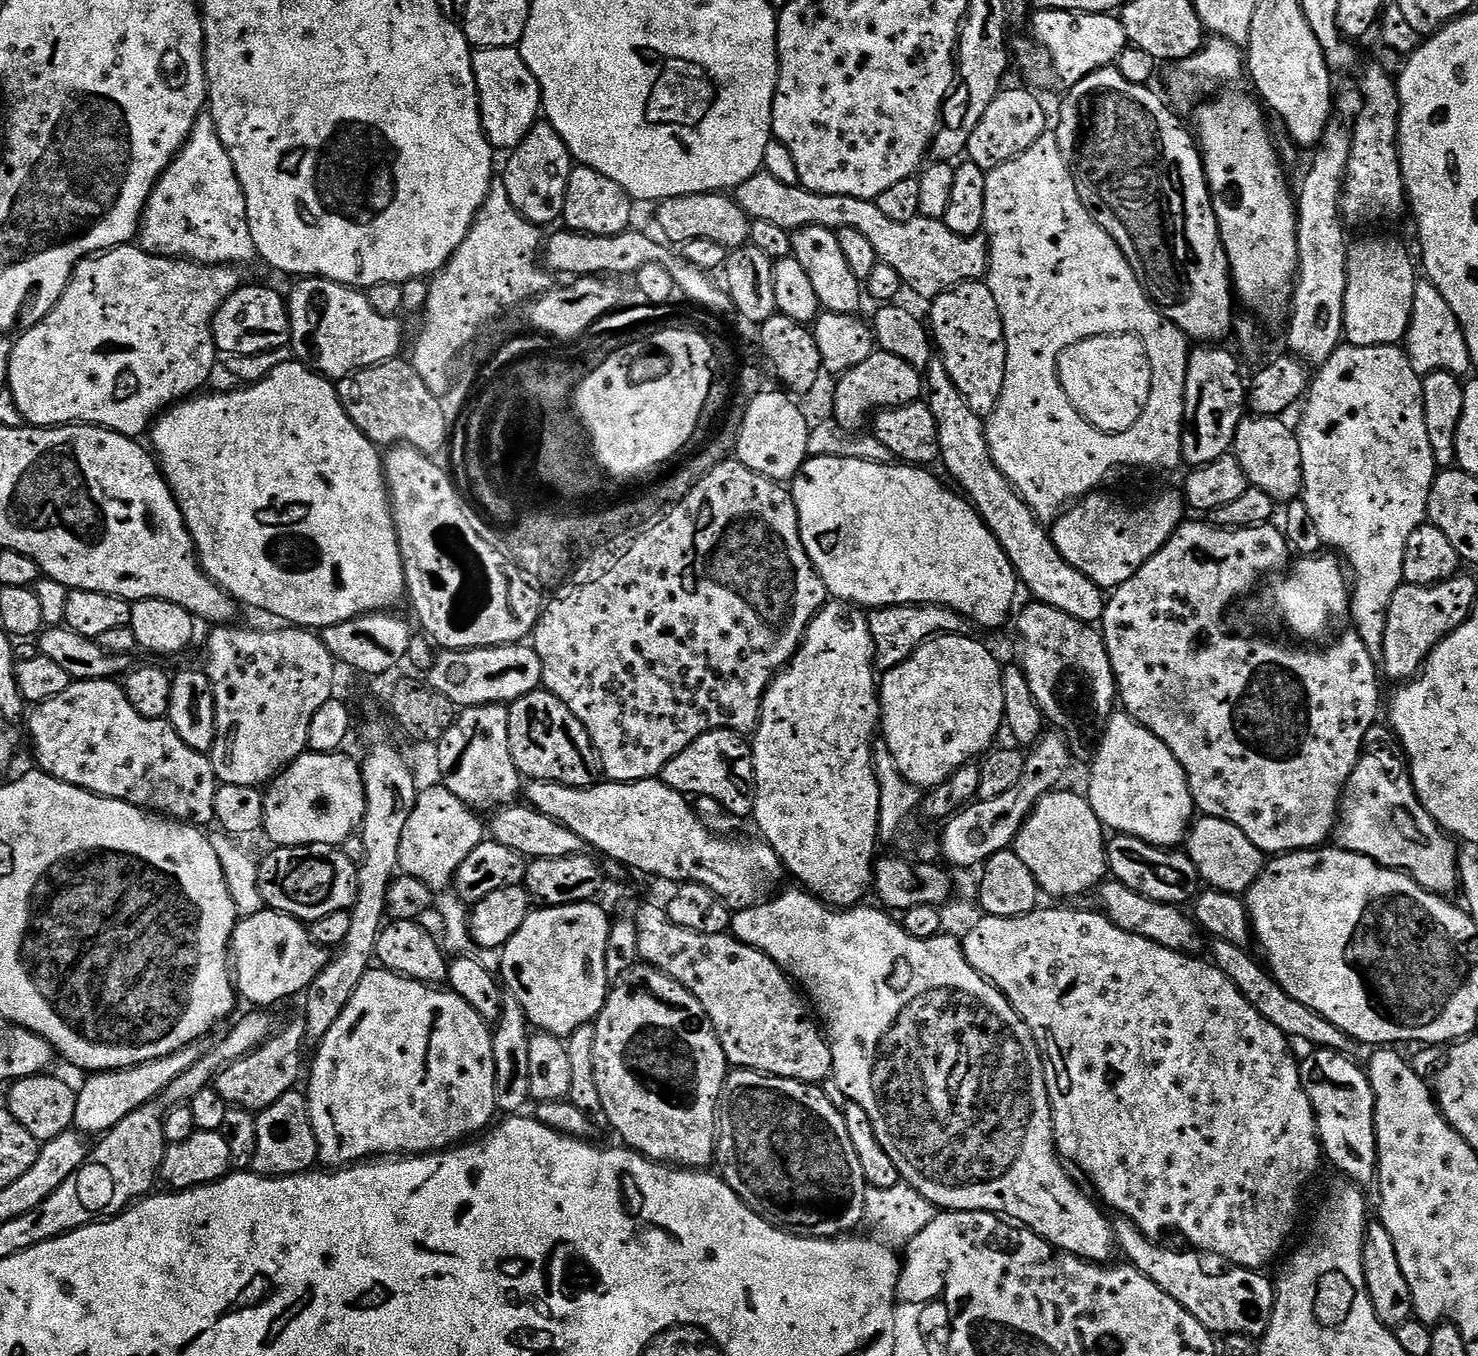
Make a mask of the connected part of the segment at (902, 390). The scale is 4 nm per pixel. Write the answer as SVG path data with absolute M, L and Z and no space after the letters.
M873 351L866 362L854 366L836 380L833 417L848 434L856 434L860 427L869 423L870 417L885 408L901 408L915 404L922 396L922 376L902 358L889 352Z

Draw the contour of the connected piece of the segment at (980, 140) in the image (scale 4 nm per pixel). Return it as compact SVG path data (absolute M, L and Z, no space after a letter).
M1005 87L997 94L994 102L986 106L982 122L974 126L974 134L970 134L966 156L979 168L991 170L1018 158L1023 152L1028 152L1030 146L1034 146L1034 142L1038 142L1038 138L1042 138L1049 131L1050 116L1044 113L1044 108L1036 97L1039 95L1027 87L1019 87Z

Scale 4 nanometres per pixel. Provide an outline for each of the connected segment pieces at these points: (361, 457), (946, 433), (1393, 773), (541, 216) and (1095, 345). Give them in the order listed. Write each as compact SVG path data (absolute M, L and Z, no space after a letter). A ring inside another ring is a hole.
M289 362L279 364L265 380L237 389L237 392L216 392L213 396L200 394L195 398L185 399L167 409L150 428L158 467L176 497L176 504L184 516L184 525L192 536L192 543L196 546L196 554L205 574L216 583L217 588L224 589L241 605L265 608L270 615L280 619L277 621L298 628L323 630L356 616L367 616L369 612L395 609L395 604L400 599L403 601L406 596L404 563L396 537L396 527L392 521L392 505L388 503L382 452L377 445L364 437L358 426L354 426L340 404L336 384L299 362Z
M938 358L933 359L926 369L926 403L938 426L939 463L944 464L945 470L960 483L959 491L967 497L1008 555L1019 583L1023 587L1025 584L1037 601L1064 611L1084 624L1092 626L1103 621L1105 593L1090 582L1086 574L1074 570L1074 566L1064 561L1054 546L1049 529L1036 519L1019 492L998 470L988 449L985 421L970 410L966 398L958 386L954 386L946 366Z
M1368 750L1361 755L1340 798L1334 829L1335 847L1362 854L1383 868L1404 872L1436 896L1455 897L1461 887L1457 845L1436 820L1430 818L1424 803L1416 797L1415 783L1401 772L1394 761L1376 752Z
M537 122L523 142L517 148L511 149L509 156L512 157L504 168L502 179L513 206L524 219L537 226L559 221L564 214L564 199L574 161L568 153L566 142L562 142L554 126Z
M1128 333L1091 336L1059 356L1059 382L1071 404L1088 424L1104 433L1124 433L1141 417L1150 396L1153 371L1145 344Z

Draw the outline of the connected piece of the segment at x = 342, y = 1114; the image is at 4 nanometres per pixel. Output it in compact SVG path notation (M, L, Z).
M379 966L373 967L364 975L362 982L358 982L358 990L354 990L350 1002L346 1002L346 1010L338 1014L338 1022L334 1022L334 1026L330 1026L330 1030L326 1030L326 1034L318 1042L317 1048L320 1049L316 1052L316 1076L309 1078L306 1095L314 1138L316 1145L320 1148L319 1163L325 1169L339 1170L367 1161L369 1158L392 1158L397 1154L414 1156L444 1152L483 1133L493 1123L492 1116L497 1115L494 1102L496 1067L494 1066L492 1034L493 1029L489 1021L482 1019L478 1010L474 1010L474 1006L470 1006L470 1002L466 1002L458 993L445 990L440 986L423 984L412 980L409 976L399 976Z

